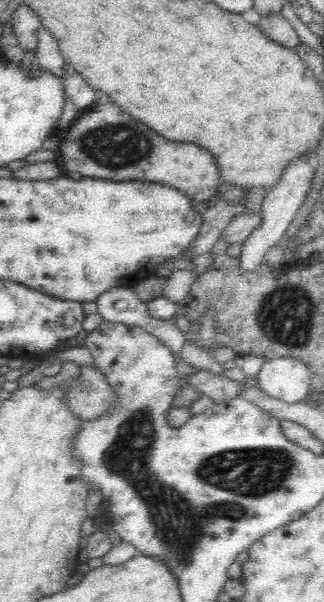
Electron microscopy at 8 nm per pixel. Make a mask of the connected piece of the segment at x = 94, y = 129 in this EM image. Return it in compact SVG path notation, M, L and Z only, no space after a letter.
M111 102L76 118L57 153L57 162L64 175L79 172L83 177L105 180L147 180L185 193L193 206L215 197L223 184L214 156L207 150L195 144L169 142L161 138Z

